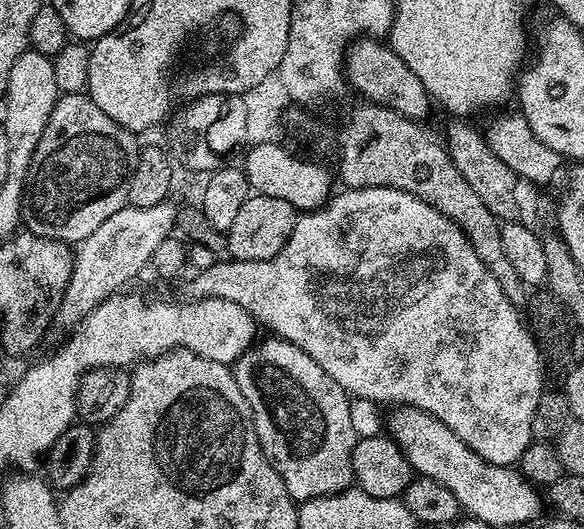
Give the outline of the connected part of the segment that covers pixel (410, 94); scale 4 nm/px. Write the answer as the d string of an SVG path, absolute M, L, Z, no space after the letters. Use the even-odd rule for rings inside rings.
M377 37L354 39L345 52L345 78L359 94L368 102L378 103L380 107L395 109L395 113L403 113L403 117L416 121L425 121L431 108L431 100L427 89L423 89L423 81L411 73L411 69L403 62L403 57L395 53L388 42Z

